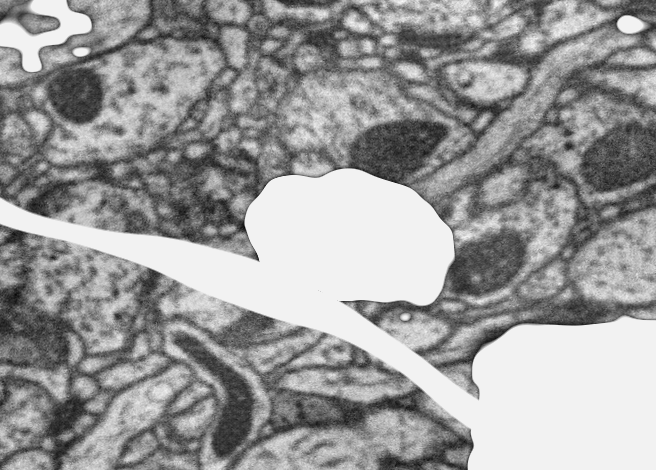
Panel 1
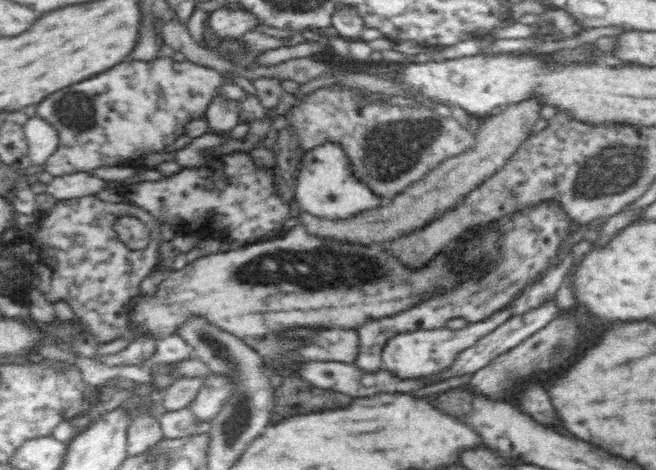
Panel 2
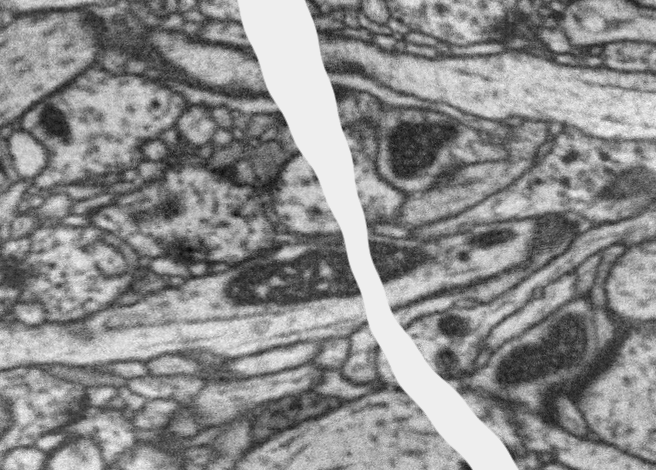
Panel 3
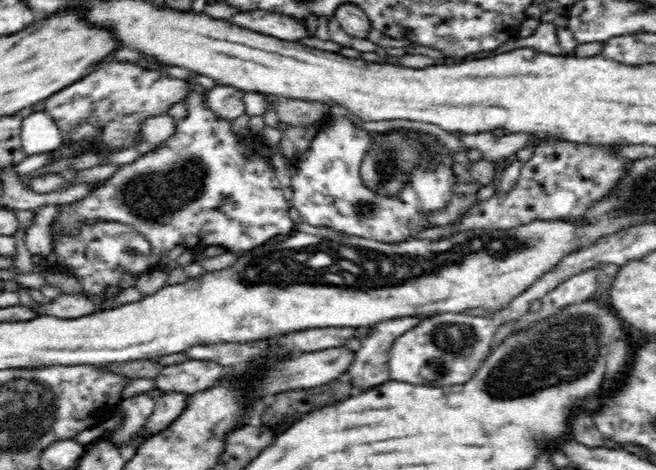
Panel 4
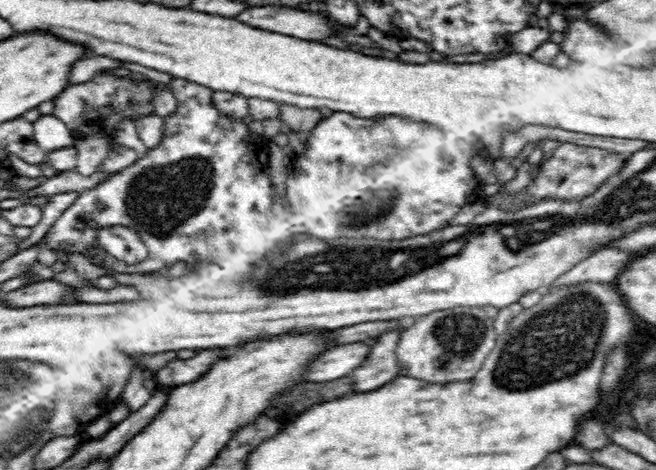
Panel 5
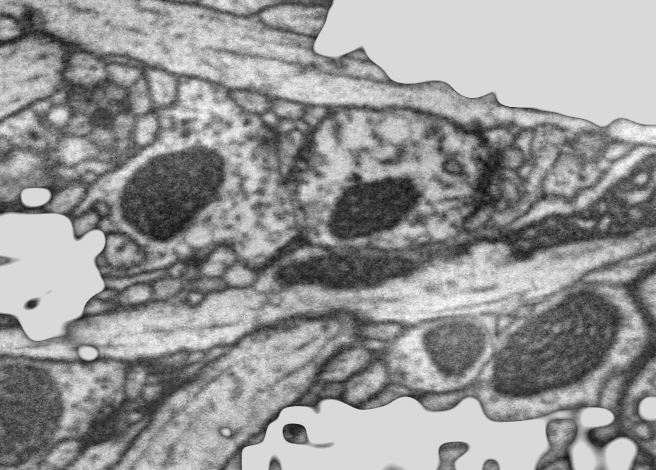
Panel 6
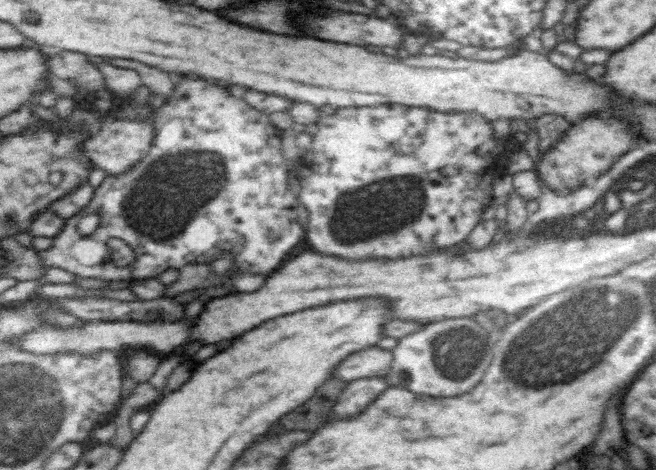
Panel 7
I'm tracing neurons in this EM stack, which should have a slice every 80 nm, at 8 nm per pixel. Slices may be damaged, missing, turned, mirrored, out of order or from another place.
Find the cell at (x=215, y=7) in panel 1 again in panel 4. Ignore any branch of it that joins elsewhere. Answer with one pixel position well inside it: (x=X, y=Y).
(x=267, y=23)

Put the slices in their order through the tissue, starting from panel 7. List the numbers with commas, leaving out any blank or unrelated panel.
7, 6, 5, 4, 3, 2, 1

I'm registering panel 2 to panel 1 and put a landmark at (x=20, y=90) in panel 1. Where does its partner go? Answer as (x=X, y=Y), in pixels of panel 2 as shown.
(x=18, y=107)

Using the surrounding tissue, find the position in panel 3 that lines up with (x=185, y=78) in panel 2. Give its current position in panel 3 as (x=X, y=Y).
(x=159, y=93)

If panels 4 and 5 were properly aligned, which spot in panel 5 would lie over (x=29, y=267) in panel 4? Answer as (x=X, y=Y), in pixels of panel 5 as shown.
(x=32, y=252)

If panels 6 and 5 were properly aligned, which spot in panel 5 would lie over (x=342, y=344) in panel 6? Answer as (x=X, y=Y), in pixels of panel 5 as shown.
(x=350, y=341)

